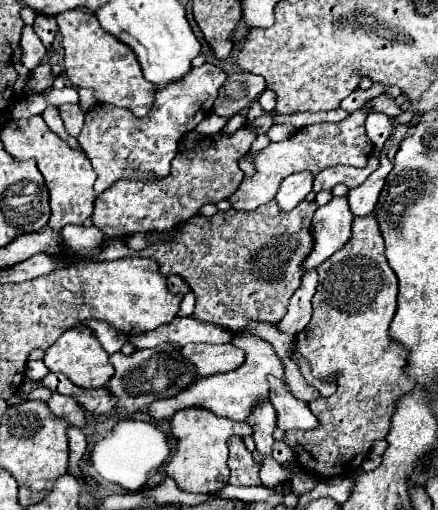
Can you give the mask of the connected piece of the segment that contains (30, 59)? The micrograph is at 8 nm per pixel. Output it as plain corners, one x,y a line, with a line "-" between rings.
25,27
23,29
23,37
21,37
21,62
29,70
33,70
41,63
41,57
45,55
45,47
41,43
41,39
35,35
33,27

